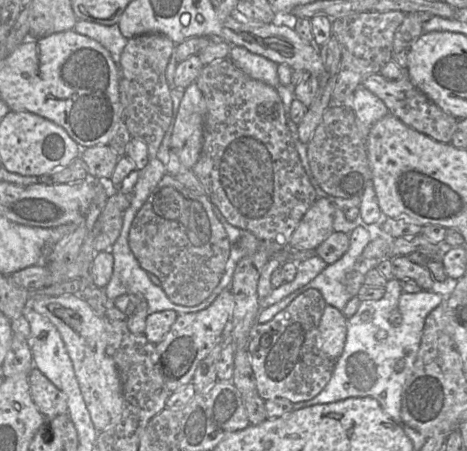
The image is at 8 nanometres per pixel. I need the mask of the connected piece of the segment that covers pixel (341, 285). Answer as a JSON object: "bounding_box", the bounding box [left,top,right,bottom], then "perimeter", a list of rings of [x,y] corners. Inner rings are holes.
{"bounding_box":[256,226,388,324],"perimeter":[[[358,226],[349,234],[350,245],[347,252],[336,262],[327,265],[313,280],[311,280],[306,285],[297,289],[289,296],[285,297],[281,301],[273,304],[272,306],[260,309],[256,317],[256,322],[258,324],[264,324],[270,321],[278,312],[286,308],[299,294],[303,293],[308,289],[318,290],[322,297],[324,298],[327,305],[337,308],[343,311],[347,302],[357,296],[359,289],[364,282],[365,274],[376,268],[379,263],[388,258],[372,258],[364,259],[362,257],[362,252],[367,244],[372,240],[370,232],[365,228],[365,226]]]}

